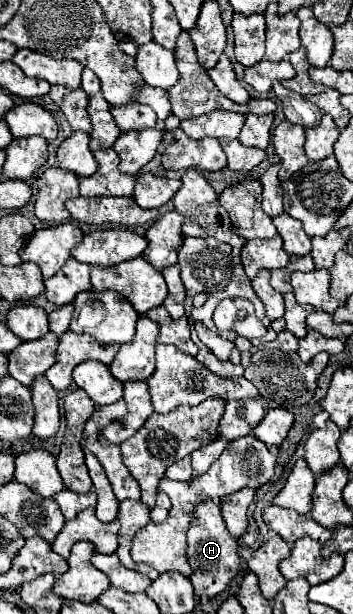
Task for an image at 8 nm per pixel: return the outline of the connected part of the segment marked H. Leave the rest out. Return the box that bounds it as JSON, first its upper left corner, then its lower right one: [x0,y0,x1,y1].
[189,500,241,598]

